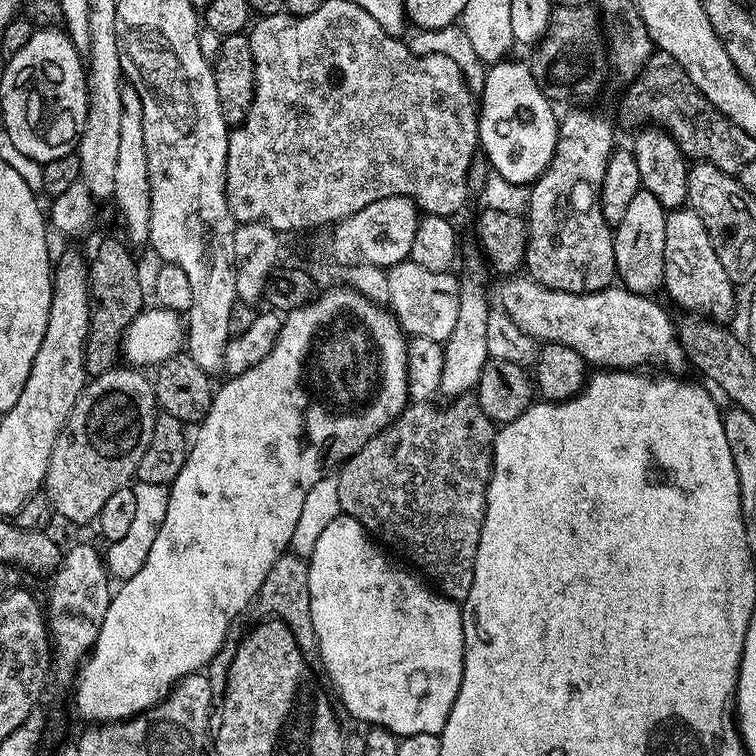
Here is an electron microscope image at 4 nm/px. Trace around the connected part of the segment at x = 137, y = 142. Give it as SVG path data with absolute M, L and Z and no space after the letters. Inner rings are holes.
M125 83L120 89L122 94L122 123L118 141L118 166L114 166L114 190L111 197L116 200L120 220L124 223L123 235L129 245L148 244L150 230L150 170L146 162L146 134L144 133L144 111L138 90Z

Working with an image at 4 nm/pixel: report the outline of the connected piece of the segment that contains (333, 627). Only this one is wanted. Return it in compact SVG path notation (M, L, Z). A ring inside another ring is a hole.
M336 516L334 522L322 530L318 546L314 546L311 556L307 557L310 618L318 656L324 659L323 671L332 679L345 710L364 726L385 728L397 738L410 734L439 736L462 686L464 614L457 601L433 590L411 567L395 564L387 554L370 538L369 532L349 516Z

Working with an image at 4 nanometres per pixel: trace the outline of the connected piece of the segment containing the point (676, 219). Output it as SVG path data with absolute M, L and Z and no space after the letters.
M691 206L677 208L669 211L666 215L666 254L664 255L664 283L662 288L663 291L668 291L669 298L674 300L678 307L684 308L680 310L688 314L707 314L717 322L728 322L728 319L732 316L732 311L736 308L737 289L734 287L732 279L726 274L726 270L722 270L722 262L718 262L718 254L714 254L714 246L710 242L710 234L706 234L706 226L702 222L702 218Z

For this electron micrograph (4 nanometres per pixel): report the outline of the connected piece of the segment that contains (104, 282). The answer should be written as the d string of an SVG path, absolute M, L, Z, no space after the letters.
M120 240L102 241L97 246L96 253L90 256L88 278L92 294L92 317L88 327L88 340L84 344L84 366L89 377L101 376L106 370L117 367L122 356L124 331L146 307L146 288L145 285L144 288L140 285L136 260L125 241Z

